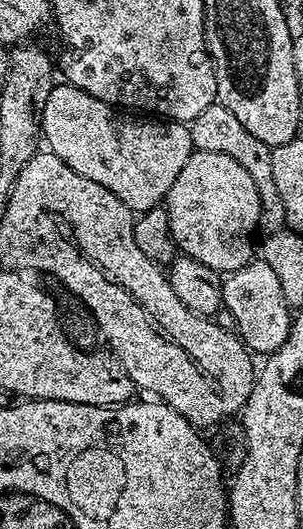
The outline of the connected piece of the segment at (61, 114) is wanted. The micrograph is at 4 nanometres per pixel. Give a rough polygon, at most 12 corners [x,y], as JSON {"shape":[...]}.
{"shape":[[69,84],[42,138],[135,212],[195,151],[187,123],[131,116]]}

